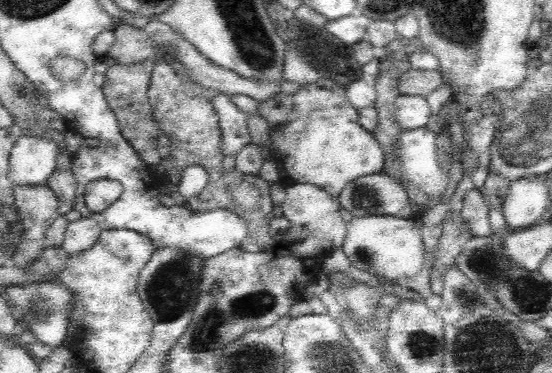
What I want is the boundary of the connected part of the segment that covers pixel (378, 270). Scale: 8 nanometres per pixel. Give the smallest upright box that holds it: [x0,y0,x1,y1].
[342,216,425,281]

